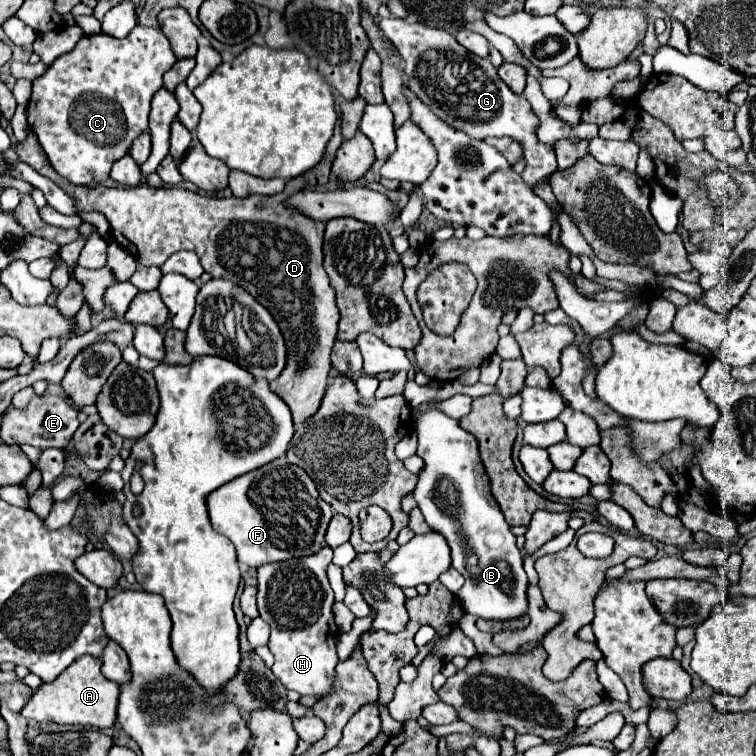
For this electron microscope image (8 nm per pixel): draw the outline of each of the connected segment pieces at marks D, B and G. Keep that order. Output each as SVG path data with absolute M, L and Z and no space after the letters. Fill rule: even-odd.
M336 123L334 135L326 145L324 157L322 161L306 171L300 177L294 177L286 183L286 189L282 193L276 195L248 195L248 197L228 197L228 199L216 199L216 197L204 197L186 189L178 189L178 187L150 187L146 183L140 183L136 187L104 187L104 185L96 185L96 187L78 187L72 185L68 179L62 179L48 163L44 151L38 147L38 139L28 133L24 141L16 143L16 153L18 157L28 163L30 167L34 167L38 173L50 177L60 189L64 189L68 195L72 195L72 199L76 201L76 207L82 211L100 211L106 215L108 223L110 223L110 231L112 237L118 245L126 247L128 251L136 257L136 261L144 267L150 265L162 265L172 253L180 251L180 249L192 249L200 261L206 273L210 273L214 279L228 279L236 285L240 285L242 289L246 289L258 303L262 303L274 317L274 321L278 323L284 341L286 341L286 367L284 371L270 383L270 389L290 407L294 423L300 425L304 423L310 415L314 415L320 407L320 401L326 393L328 387L328 373L330 373L330 351L332 345L336 341L336 327L338 327L338 307L336 307L336 293L330 285L330 279L322 267L322 241L324 241L324 223L314 221L310 217L304 217L302 213L298 213L296 209L288 209L284 207L284 199L290 193L296 193L308 185L312 185L312 181L308 177L318 177L316 183L326 185L328 183L328 175L330 175L330 165L334 161L334 155L338 151L338 147L342 145L342 133L340 133L340 123Z
M440 411L418 415L416 433L418 455L426 465L418 475L414 497L426 523L446 537L452 549L452 567L466 577L466 583L458 591L462 609L492 621L508 621L526 615L528 577L522 569L522 553L490 493L490 481L484 475L476 439L462 431L458 421Z
M382 19L380 29L384 35L396 45L398 53L406 63L406 79L410 91L426 103L434 115L438 115L444 123L454 129L464 131L472 139L484 139L486 135L496 137L512 137L522 145L526 169L522 171L522 179L526 185L534 187L538 181L550 177L556 169L554 145L540 143L536 139L538 117L532 111L530 103L524 95L516 95L508 89L508 85L498 77L496 67L490 59L482 59L470 55L456 39L444 29L428 27L426 23L408 23L406 19ZM452 65L470 65L468 73L460 77L460 85L452 91Z

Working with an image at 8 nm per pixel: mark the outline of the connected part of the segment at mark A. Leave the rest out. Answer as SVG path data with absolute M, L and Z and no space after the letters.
M82 655L58 679L52 683L42 683L40 689L34 691L24 705L22 715L32 721L54 721L66 725L92 725L96 729L110 729L116 723L118 695L120 685L100 673L100 659Z

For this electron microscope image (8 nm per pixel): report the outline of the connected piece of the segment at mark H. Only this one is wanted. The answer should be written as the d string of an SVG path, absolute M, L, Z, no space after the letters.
M326 545L318 555L306 559L290 559L258 567L258 611L272 629L268 647L276 659L272 673L286 689L318 699L332 693L338 665L336 641L340 631L334 623L334 593L326 577L330 561L332 549Z

